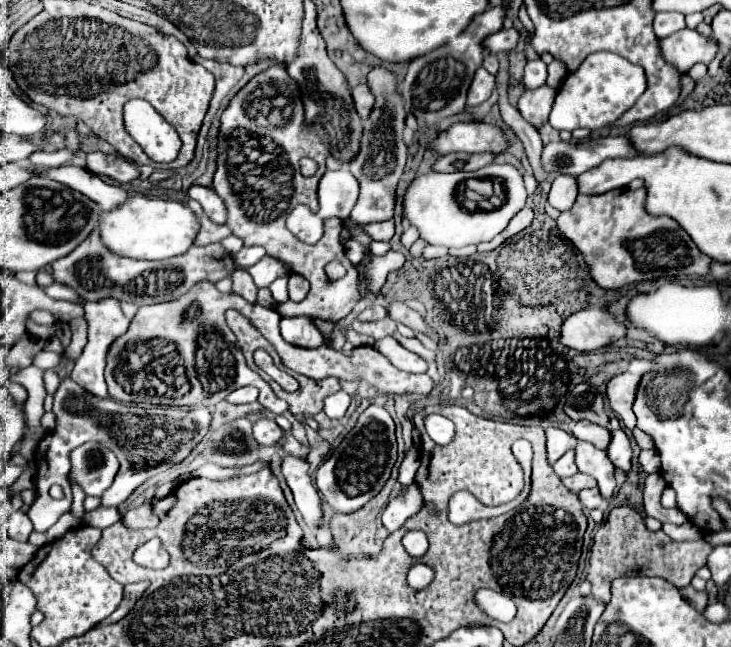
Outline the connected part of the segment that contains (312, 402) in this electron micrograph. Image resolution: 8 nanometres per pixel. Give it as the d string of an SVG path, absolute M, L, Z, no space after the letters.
M300 376L300 380L302 380L300 388L296 392L289 393L270 378L270 386L275 393L280 393L280 397L289 404L289 411L292 414L296 414L296 412L316 412L318 414L324 408L324 398L340 390L340 380L332 378L332 376L322 378L322 380L312 380L308 376Z

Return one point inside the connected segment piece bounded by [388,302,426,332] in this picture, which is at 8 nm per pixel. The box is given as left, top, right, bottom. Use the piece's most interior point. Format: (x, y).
(399, 312)

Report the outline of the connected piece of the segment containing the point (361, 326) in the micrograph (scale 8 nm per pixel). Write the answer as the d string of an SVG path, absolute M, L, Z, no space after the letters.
M384 318L384 320L378 320L378 322L360 322L360 320L354 320L352 328L358 334L366 334L366 336L372 336L374 340L380 340L380 338L390 336L394 332L394 322L390 318Z

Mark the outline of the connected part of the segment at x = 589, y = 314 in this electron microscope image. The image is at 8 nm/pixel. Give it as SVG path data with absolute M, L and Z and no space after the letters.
M584 308L564 320L560 344L578 352L592 352L620 340L624 332L624 324L616 322L606 308Z

